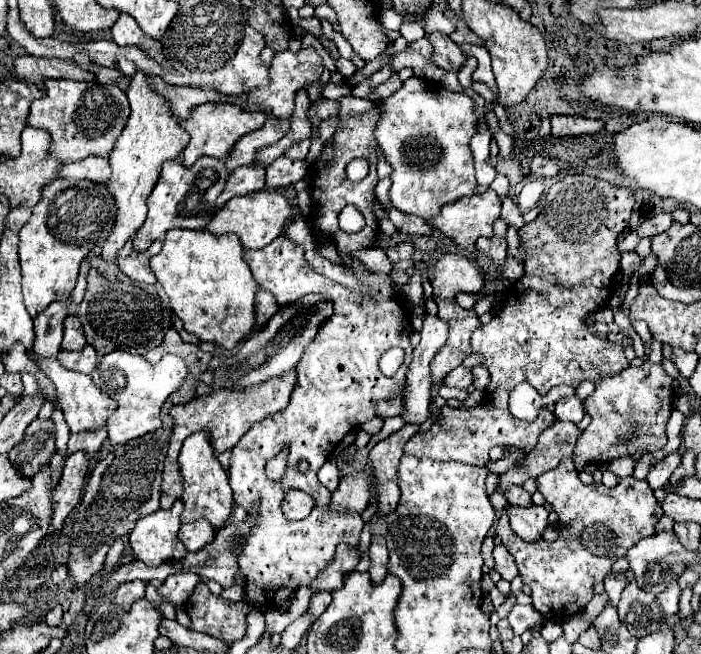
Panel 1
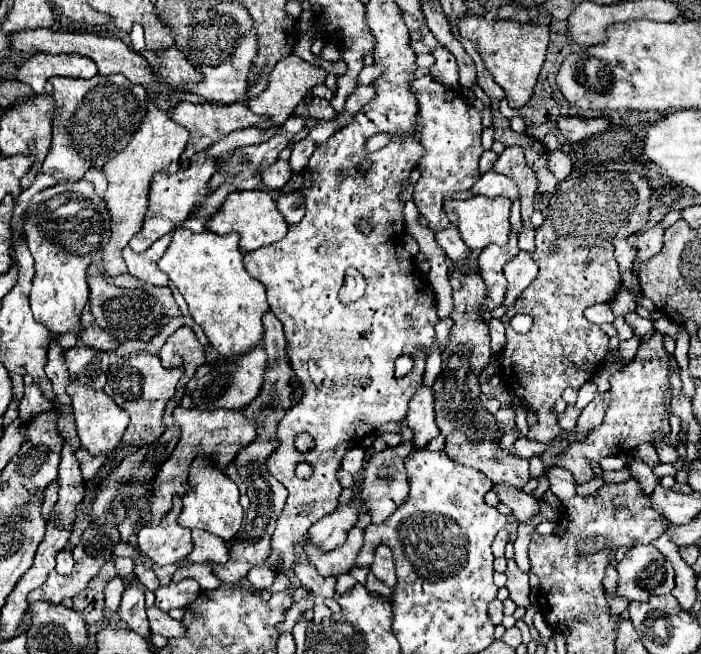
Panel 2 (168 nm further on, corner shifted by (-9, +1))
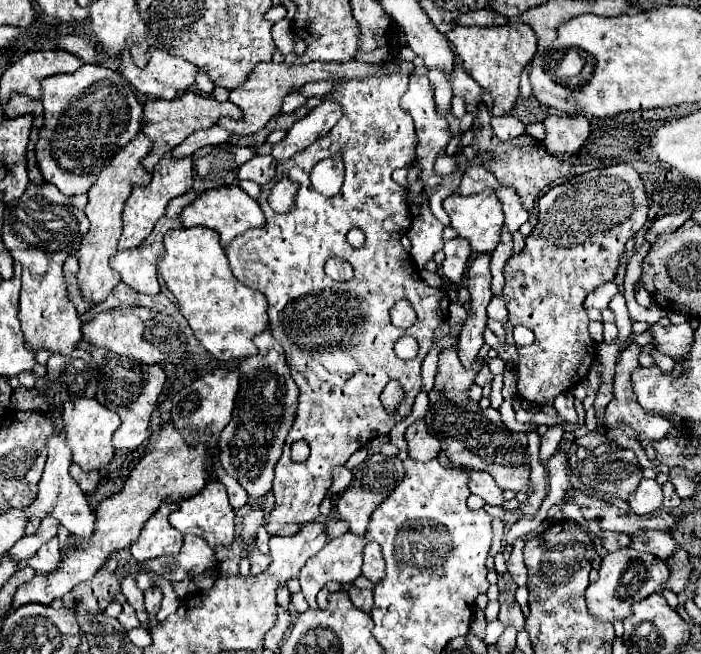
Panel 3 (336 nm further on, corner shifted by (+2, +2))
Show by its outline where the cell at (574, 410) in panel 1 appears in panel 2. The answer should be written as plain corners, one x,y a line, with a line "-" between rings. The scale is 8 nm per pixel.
567,407
565,413
559,415
559,425
563,431
573,431
577,425
577,417
579,417
579,409
577,407

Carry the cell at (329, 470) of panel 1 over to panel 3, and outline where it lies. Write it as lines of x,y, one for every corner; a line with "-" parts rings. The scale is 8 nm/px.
344,466
334,468
334,472
332,472
332,492
334,494
344,492
348,488
350,480
352,480
352,472
348,468
344,468

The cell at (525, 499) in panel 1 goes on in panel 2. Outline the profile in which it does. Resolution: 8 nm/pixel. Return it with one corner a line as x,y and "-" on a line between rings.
465,271
461,275
461,289
453,291
455,309
451,313
455,325
451,329
451,341
447,349
443,349
443,367
441,375
437,377
435,389
435,419
441,435
445,437
445,453
459,461
459,465
467,465
485,473
493,483
509,483
513,487
523,487
529,481
529,463
513,455
509,449
501,449
499,441
503,437
497,431
497,421
493,413
487,413
479,405
479,373
491,361
491,347
489,347
489,331
481,317
481,303
487,295
485,283
479,271

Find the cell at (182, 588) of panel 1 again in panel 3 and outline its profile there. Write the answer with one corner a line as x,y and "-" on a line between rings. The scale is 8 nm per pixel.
152,586
152,588
148,588
144,592
144,596
146,596
146,610
148,610
148,614
156,616
158,610
160,610
160,602
162,602
162,590
158,586

